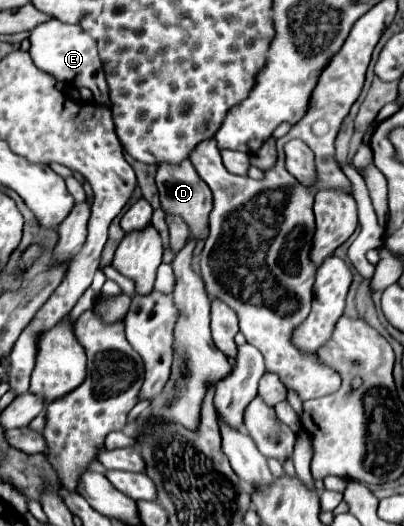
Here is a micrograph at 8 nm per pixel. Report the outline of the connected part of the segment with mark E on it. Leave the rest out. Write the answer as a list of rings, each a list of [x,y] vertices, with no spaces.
[[[53,18],[51,22],[39,24],[31,32],[29,42],[31,42],[29,56],[31,56],[33,64],[39,70],[51,74],[55,80],[69,82],[69,84],[73,84],[77,88],[81,88],[81,86],[89,88],[93,92],[97,104],[103,104],[103,106],[111,108],[105,70],[103,70],[103,66],[99,62],[95,40],[91,38],[91,34],[87,34],[87,30],[83,30],[81,26],[75,26],[75,24],[71,26],[71,24],[65,24],[65,22],[59,22],[59,20]]]

